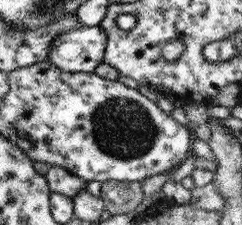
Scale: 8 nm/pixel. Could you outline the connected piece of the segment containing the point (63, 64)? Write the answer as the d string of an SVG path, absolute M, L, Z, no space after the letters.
M100 25L77 26L54 37L48 60L71 73L91 73L104 63L107 45L108 34Z

